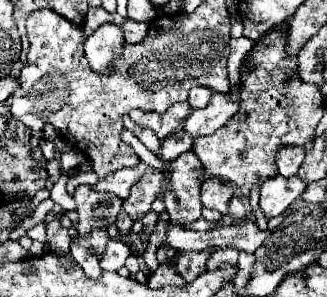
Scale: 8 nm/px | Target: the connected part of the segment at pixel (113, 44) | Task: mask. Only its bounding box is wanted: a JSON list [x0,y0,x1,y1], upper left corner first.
[85,24,123,72]

